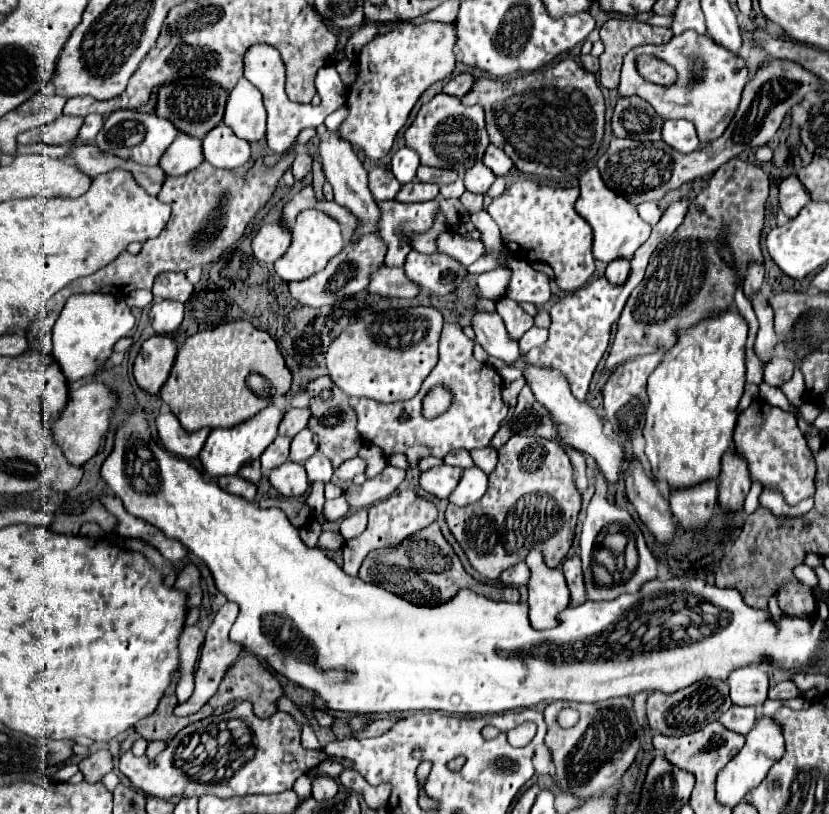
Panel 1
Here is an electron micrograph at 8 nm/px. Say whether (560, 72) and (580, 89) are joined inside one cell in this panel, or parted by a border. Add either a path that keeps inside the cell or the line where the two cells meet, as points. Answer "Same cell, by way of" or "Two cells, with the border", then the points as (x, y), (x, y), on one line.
Same cell, by way of (572, 81)

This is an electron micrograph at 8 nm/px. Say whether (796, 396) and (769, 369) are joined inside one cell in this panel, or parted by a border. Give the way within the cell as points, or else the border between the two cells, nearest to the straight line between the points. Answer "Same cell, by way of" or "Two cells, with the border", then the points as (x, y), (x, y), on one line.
Two cells, with the border (781, 388), (786, 382), (788, 382), (788, 380), (790, 380), (790, 378), (792, 378), (795, 366)

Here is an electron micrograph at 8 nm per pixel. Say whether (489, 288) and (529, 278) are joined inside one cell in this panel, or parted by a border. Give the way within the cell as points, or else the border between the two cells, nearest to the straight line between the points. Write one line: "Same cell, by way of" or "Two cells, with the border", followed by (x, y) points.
Two cells, with the border (501, 267), (507, 268), (511, 272), (510, 283), (508, 284), (506, 295)

